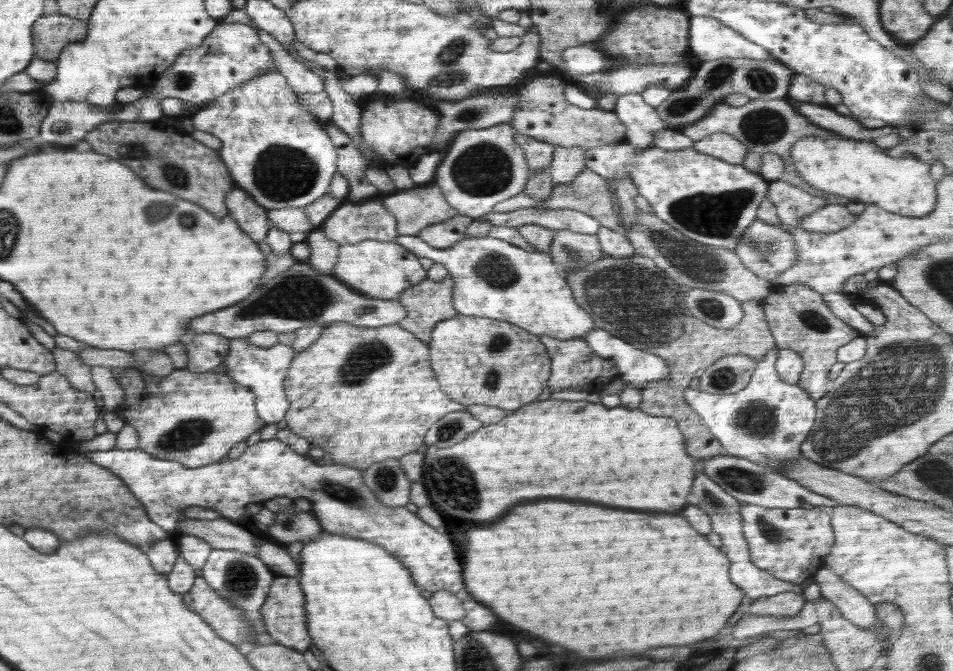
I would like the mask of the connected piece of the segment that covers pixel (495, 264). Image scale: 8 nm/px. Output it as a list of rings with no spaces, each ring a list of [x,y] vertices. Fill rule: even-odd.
[[[416,235],[398,236],[393,241],[407,248],[418,258],[425,257],[446,267],[449,277],[454,282],[451,302],[460,315],[506,321],[538,338],[548,336],[561,341],[584,337],[595,328],[590,315],[578,306],[560,266],[552,262],[548,252],[522,250],[508,241],[488,236],[464,237],[454,246],[437,250],[427,249],[425,242]]]

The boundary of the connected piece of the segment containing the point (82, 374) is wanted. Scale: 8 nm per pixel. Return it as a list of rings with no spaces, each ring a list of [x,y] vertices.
[[[54,347],[52,354],[55,354],[56,372],[65,376],[72,388],[95,395],[97,388],[92,380],[91,367],[80,358],[78,353],[70,349]]]

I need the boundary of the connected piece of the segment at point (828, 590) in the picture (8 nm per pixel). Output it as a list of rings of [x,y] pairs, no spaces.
[[[827,566],[814,574],[821,594],[827,598],[852,624],[860,628],[879,626],[875,606],[859,591],[846,584]]]

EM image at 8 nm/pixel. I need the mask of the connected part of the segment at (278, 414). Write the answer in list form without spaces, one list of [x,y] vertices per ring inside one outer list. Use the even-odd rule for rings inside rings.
[[[230,339],[228,354],[221,365],[224,366],[227,376],[255,394],[255,407],[258,416],[265,424],[280,422],[285,418],[286,411],[289,409],[284,379],[295,355],[291,345],[280,342],[274,346],[262,348],[251,345],[244,339]]]

